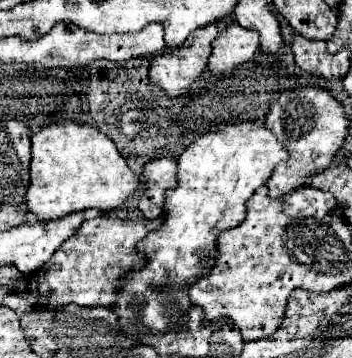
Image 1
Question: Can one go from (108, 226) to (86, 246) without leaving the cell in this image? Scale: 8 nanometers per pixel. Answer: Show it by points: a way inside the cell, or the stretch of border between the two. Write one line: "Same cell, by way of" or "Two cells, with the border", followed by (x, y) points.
Same cell, by way of (88, 249)

